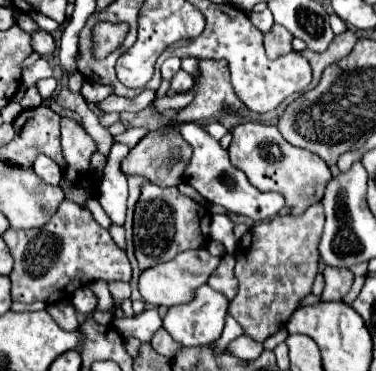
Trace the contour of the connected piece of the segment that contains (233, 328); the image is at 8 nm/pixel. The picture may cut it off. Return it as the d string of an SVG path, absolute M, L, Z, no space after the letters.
M229 314L226 316L225 325L220 338L214 342L214 353L218 355L227 348L227 345L242 333L242 327Z

